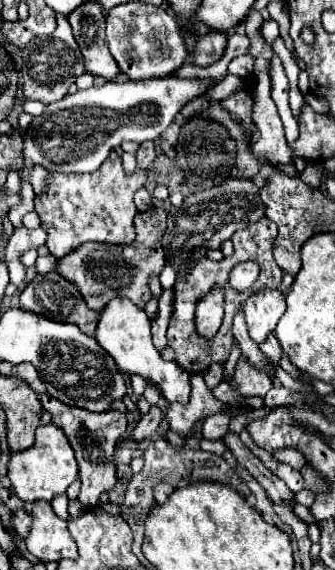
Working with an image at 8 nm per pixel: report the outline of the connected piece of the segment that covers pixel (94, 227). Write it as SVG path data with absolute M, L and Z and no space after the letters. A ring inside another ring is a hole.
M111 153L101 169L85 175L75 173L49 173L49 191L35 197L35 211L41 219L41 227L47 231L47 247L51 255L61 259L77 249L81 243L97 241L111 245L129 245L135 239L133 217L137 207L133 195L145 185L147 171L137 169L133 175L125 175L121 157Z

